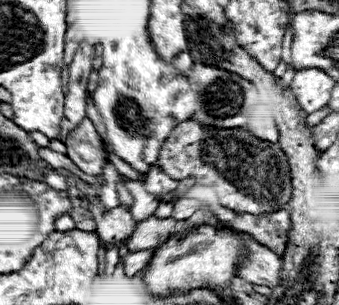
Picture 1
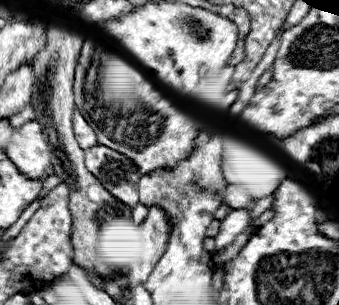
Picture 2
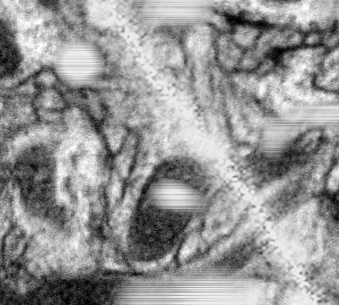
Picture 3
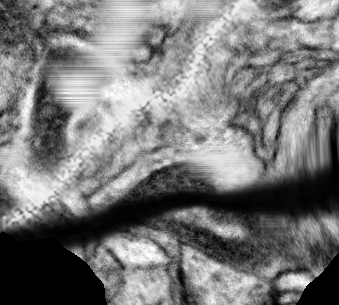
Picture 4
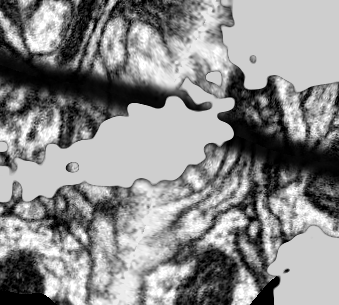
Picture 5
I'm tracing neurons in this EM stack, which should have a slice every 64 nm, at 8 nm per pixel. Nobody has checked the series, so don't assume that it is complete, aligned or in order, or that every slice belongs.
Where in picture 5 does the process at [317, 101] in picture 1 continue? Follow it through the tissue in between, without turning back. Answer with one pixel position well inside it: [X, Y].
[46, 30]

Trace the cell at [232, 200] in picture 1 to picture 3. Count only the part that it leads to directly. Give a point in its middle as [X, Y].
[185, 160]

